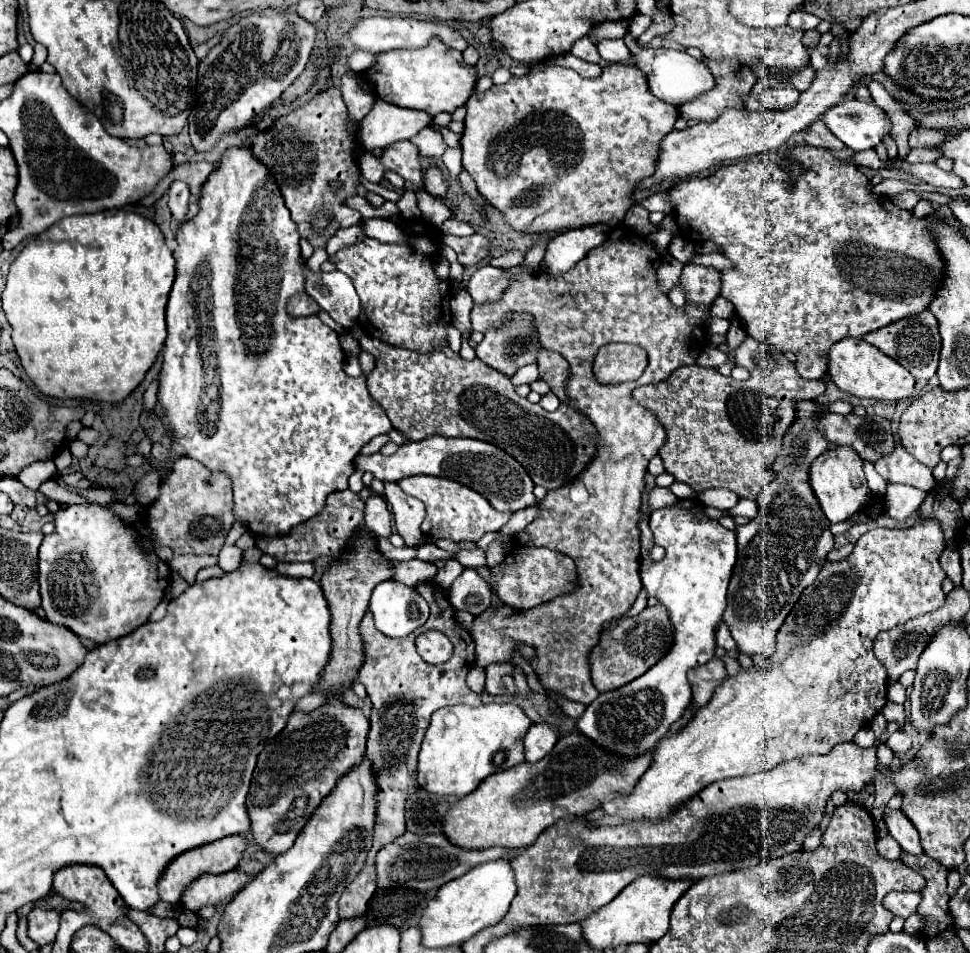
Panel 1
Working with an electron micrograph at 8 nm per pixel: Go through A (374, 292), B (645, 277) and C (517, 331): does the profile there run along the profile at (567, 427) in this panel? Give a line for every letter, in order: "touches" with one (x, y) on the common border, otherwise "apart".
A: touches (403, 346)
B: touches (580, 412)
C: touches (492, 367)

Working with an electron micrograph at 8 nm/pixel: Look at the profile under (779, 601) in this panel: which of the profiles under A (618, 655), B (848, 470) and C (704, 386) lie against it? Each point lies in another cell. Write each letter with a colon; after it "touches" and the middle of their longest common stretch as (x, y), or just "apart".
A: apart
B: touches (811, 489)
C: touches (782, 444)

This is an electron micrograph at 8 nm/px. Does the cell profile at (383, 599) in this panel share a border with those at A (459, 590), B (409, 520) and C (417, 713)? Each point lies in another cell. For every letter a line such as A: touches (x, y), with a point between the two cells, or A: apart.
A: apart
B: apart
C: touches (413, 630)

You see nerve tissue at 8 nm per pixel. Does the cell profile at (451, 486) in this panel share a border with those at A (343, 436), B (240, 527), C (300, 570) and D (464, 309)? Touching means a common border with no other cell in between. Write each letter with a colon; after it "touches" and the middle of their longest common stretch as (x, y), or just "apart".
A: apart
B: apart
C: apart
D: apart

